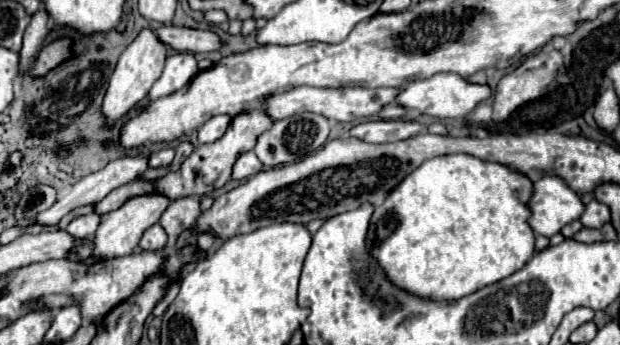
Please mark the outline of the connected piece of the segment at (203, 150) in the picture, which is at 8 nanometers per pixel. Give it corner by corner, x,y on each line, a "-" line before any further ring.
253,109
249,113
241,113
239,117
233,117
227,133
219,139
219,141
213,141
209,145
199,145
181,165
179,171
175,173
167,173
165,177
157,179
155,183
149,183
145,179
135,179
133,183
127,183
127,185
121,185
119,189
111,191
105,199
101,199
97,205
95,205
95,213
99,215
105,215
105,213
111,213
115,209
119,209
119,205
123,205
123,201
129,201
131,197
139,197
139,195
149,195
149,193
159,193
159,195
165,195
169,197
171,201
175,199
181,199
181,197
189,197
189,195
207,195
211,193
213,189
219,189
223,187
229,179
231,179
231,169
233,169
233,163
237,161
237,157
241,153
247,153
255,147
255,141
257,137
267,131
269,127
273,125
273,121
261,111
261,109

